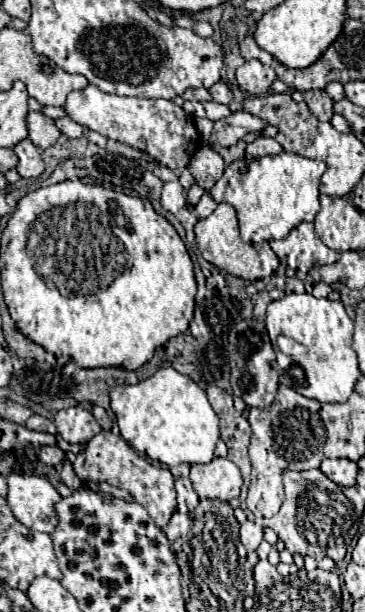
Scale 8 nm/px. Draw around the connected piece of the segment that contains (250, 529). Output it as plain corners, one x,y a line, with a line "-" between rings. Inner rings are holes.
246,521
240,527
240,541
248,551
256,551
258,545
262,543
262,539
264,539
264,527
256,525
254,521

